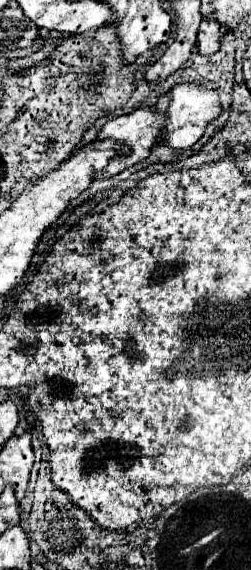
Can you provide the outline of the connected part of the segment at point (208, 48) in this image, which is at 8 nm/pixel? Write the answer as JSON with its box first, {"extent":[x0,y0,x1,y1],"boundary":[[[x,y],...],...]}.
{"extent":[198,19,220,55],"boundary":[[[204,19],[198,31],[198,51],[202,55],[212,55],[220,47],[220,23],[218,21],[208,21]]]}

